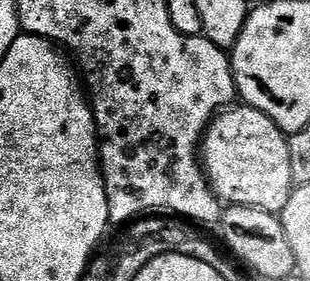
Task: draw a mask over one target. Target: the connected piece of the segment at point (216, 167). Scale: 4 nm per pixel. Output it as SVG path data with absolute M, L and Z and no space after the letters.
M234 105L214 116L202 137L200 162L210 187L223 204L280 213L294 191L289 138L255 107Z

